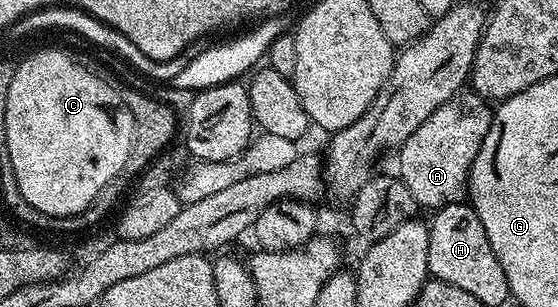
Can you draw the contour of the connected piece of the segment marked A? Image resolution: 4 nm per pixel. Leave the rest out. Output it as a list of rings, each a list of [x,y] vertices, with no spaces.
[[[473,93],[453,95],[397,152],[401,181],[408,185],[415,204],[419,208],[437,209],[448,203],[461,203],[467,198],[472,161],[484,145],[484,137],[490,128],[492,107],[485,99]]]

